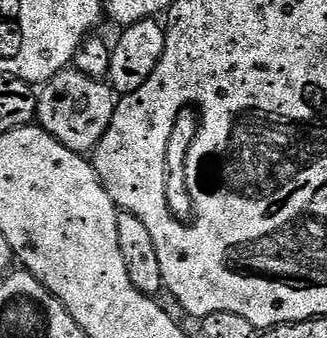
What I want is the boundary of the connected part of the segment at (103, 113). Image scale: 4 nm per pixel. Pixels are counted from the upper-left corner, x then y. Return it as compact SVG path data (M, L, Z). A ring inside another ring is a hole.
M74 67L62 69L38 90L35 115L39 128L57 139L69 151L90 154L101 143L113 123L117 94L106 80L91 78ZM43 89L43 90L42 90Z

